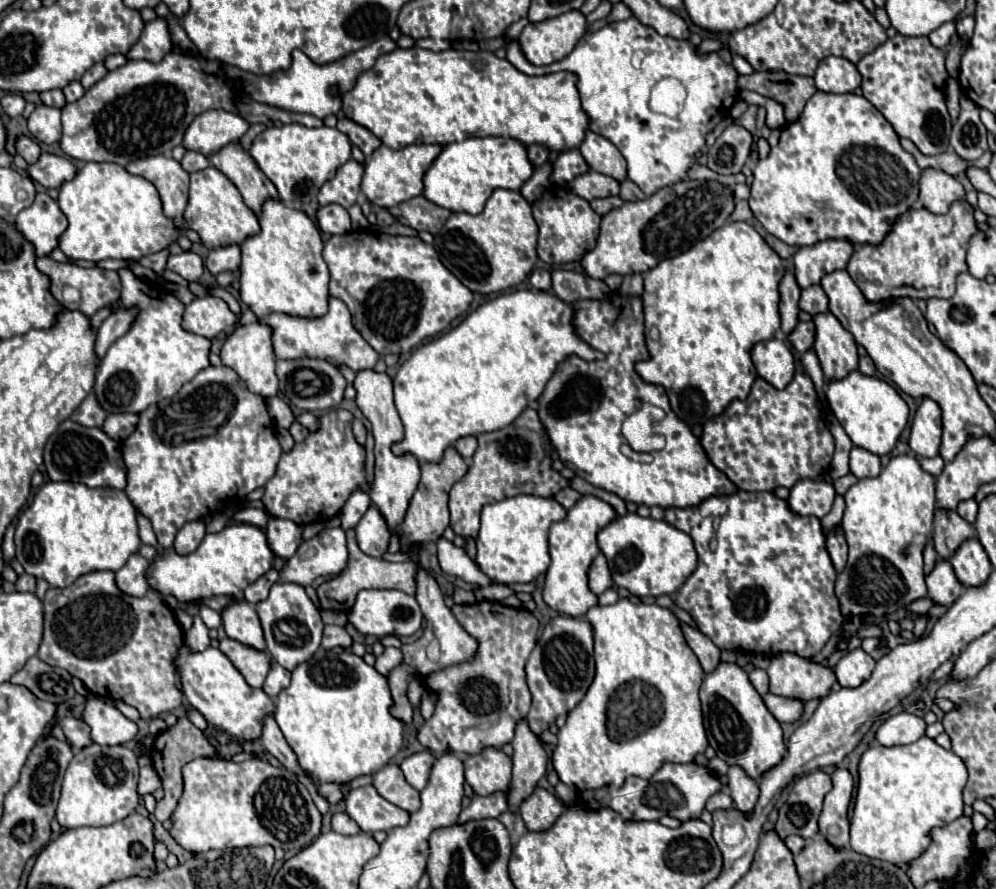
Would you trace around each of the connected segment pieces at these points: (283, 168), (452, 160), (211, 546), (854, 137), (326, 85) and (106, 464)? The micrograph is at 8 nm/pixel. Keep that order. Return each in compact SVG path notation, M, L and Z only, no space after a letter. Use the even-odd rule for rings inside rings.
M284 124L280 128L268 128L256 136L250 156L256 160L260 170L272 180L282 202L296 206L314 218L318 210L316 194L326 180L334 178L334 172L352 158L352 144L346 134L338 128L306 128L304 124Z
M504 136L468 138L464 142L444 146L442 154L432 162L424 176L424 196L452 212L480 214L496 188L516 192L532 174L534 166L528 160L528 150L518 140Z
M232 524L218 534L206 534L198 550L188 556L178 556L174 550L160 552L150 566L148 582L160 594L172 594L178 602L210 598L210 596L242 596L242 590L262 578L274 562L274 552L268 546L266 534L252 524Z
M816 92L798 120L782 130L780 144L754 166L750 210L768 234L790 246L814 246L830 238L848 240L854 246L878 246L890 234L894 222L918 200L920 176L922 170L914 156L900 146L892 124L864 96ZM820 202L824 202L824 208L818 206Z
M384 36L376 42L372 42L370 46L352 52L348 56L344 56L338 62L326 64L326 66L318 66L314 64L302 50L294 50L292 54L292 66L288 70L280 70L280 72L272 72L266 76L256 76L250 72L240 72L234 66L228 66L228 74L232 74L232 78L242 78L242 86L246 90L246 94L250 98L254 98L256 102L262 104L270 104L270 106L280 106L284 110L292 110L292 112L300 112L300 114L314 114L318 118L326 118L330 114L336 114L340 110L340 98L330 96L330 86L338 84L340 90L350 90L354 86L354 80L360 72L368 70L374 66L374 60L380 54L392 52L396 48L396 42L390 36Z
M70 418L64 420L58 430L48 438L44 448L44 468L54 482L68 480L86 484L90 488L108 486L116 490L124 490L128 484L128 470L118 444L102 428L88 428Z

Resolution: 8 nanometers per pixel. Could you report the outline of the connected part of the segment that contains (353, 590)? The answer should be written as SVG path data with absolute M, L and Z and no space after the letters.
M350 528L348 530L348 550L350 550L350 560L348 560L348 566L346 570L336 578L336 580L330 580L326 584L322 584L316 594L318 594L318 600L320 600L320 608L322 610L338 610L338 612L348 612L356 600L356 594L360 590L402 590L406 594L414 594L414 574L416 574L416 564L412 562L386 562L386 560L380 560L380 558L372 558L372 556L366 556L358 544L356 544L356 536L354 536L354 530Z

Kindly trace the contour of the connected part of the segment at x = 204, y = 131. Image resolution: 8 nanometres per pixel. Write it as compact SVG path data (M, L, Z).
M208 110L196 116L194 122L188 126L182 146L186 150L210 156L228 142L240 140L246 130L248 122L242 116L226 110Z

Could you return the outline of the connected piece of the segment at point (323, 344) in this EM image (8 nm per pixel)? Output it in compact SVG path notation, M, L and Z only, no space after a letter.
M338 298L328 300L328 314L322 318L300 318L300 316L290 316L290 314L270 314L270 316L262 318L262 322L268 322L274 328L272 344L274 344L274 354L280 360L316 358L316 360L326 360L338 368L348 366L354 372L370 370L378 362L378 354L354 330L350 310Z

